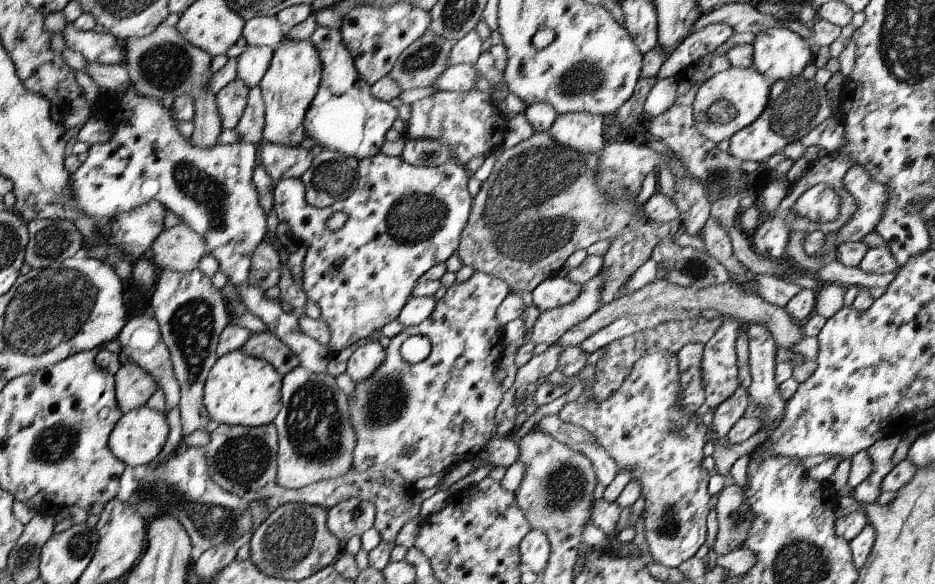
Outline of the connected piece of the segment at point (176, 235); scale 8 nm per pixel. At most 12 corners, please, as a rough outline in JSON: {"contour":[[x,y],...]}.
{"contour":[[185,224],[151,244],[157,270],[191,272],[207,254],[205,238]]}

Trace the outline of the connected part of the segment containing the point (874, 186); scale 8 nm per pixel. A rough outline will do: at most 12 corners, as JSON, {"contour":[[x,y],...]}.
{"contour":[[855,164],[843,186],[857,212],[835,234],[833,248],[861,242],[883,216],[885,186]]}

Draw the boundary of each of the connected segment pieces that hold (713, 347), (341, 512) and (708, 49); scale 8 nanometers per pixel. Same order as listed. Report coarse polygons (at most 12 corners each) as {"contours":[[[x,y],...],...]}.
{"contours":[[[723,318],[703,346],[703,412],[739,388],[735,340],[745,326]],[[349,498],[327,510],[345,544],[375,524],[373,502]],[[709,24],[691,32],[659,68],[655,78],[677,76],[713,54],[735,30]]]}

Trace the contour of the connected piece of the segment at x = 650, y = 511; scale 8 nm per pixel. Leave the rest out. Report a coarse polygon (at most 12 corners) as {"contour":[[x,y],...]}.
{"contour":[[677,354],[635,362],[603,402],[565,404],[629,468],[647,548],[705,544],[707,426],[677,406]]}

